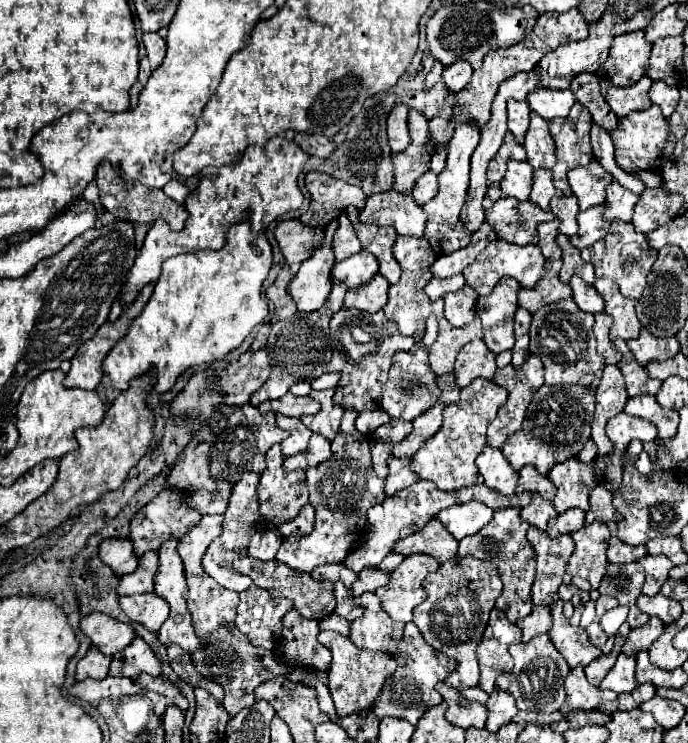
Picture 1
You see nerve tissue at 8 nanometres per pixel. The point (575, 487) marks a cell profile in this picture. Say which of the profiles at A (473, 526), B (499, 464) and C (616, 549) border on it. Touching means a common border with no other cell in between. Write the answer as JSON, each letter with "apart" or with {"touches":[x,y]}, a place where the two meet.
{"A":"apart","B":"apart","C":"apart"}

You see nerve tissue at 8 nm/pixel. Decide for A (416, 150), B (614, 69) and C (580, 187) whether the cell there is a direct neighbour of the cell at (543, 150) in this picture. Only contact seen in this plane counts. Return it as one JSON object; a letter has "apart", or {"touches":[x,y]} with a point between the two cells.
{"A":"apart","B":"apart","C":"apart"}

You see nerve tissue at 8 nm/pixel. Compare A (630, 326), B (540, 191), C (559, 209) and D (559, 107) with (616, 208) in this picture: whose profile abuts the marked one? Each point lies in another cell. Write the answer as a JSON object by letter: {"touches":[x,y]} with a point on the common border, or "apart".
{"A":"apart","B":"apart","C":"apart","D":"apart"}

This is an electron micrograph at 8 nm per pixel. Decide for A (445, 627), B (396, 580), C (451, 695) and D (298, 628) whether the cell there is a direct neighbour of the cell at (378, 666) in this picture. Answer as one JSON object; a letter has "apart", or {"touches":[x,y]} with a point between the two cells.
{"A":"apart","B":"apart","C":"apart","D":{"touches":[327,648]}}

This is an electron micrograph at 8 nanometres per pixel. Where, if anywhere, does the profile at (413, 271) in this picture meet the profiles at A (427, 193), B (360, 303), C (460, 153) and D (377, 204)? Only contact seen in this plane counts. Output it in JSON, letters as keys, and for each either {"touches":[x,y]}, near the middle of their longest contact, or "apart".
{"A":"apart","B":{"touches":[387,296]},"C":{"touches":[430,245]},"D":{"touches":[411,236]}}

